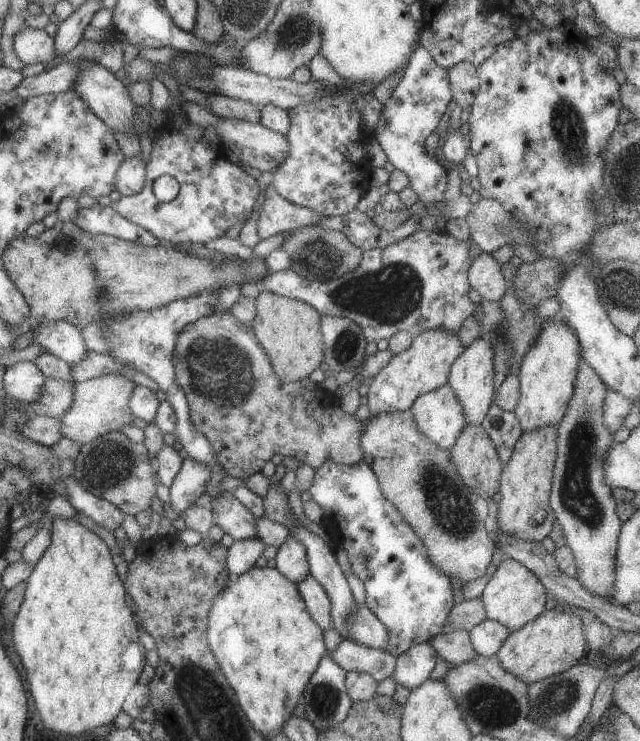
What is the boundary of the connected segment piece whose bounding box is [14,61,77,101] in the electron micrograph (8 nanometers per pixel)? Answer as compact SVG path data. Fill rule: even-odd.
M64 61L50 70L32 77L23 77L14 88L16 96L24 101L39 95L50 95L71 89L76 75L73 61Z

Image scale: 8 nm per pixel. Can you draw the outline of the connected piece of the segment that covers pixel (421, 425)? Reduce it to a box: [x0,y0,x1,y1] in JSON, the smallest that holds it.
[409,383,466,450]

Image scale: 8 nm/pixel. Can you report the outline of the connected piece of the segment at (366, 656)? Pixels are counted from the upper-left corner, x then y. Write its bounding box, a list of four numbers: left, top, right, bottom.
[325,639,396,682]

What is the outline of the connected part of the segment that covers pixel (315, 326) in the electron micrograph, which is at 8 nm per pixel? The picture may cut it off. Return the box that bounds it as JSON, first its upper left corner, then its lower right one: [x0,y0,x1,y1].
[249,291,323,383]

